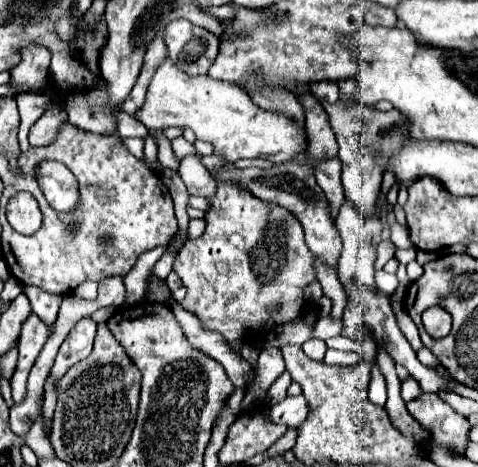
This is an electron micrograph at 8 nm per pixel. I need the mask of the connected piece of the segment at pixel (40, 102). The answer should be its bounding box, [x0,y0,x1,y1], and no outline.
[17,94,51,152]

